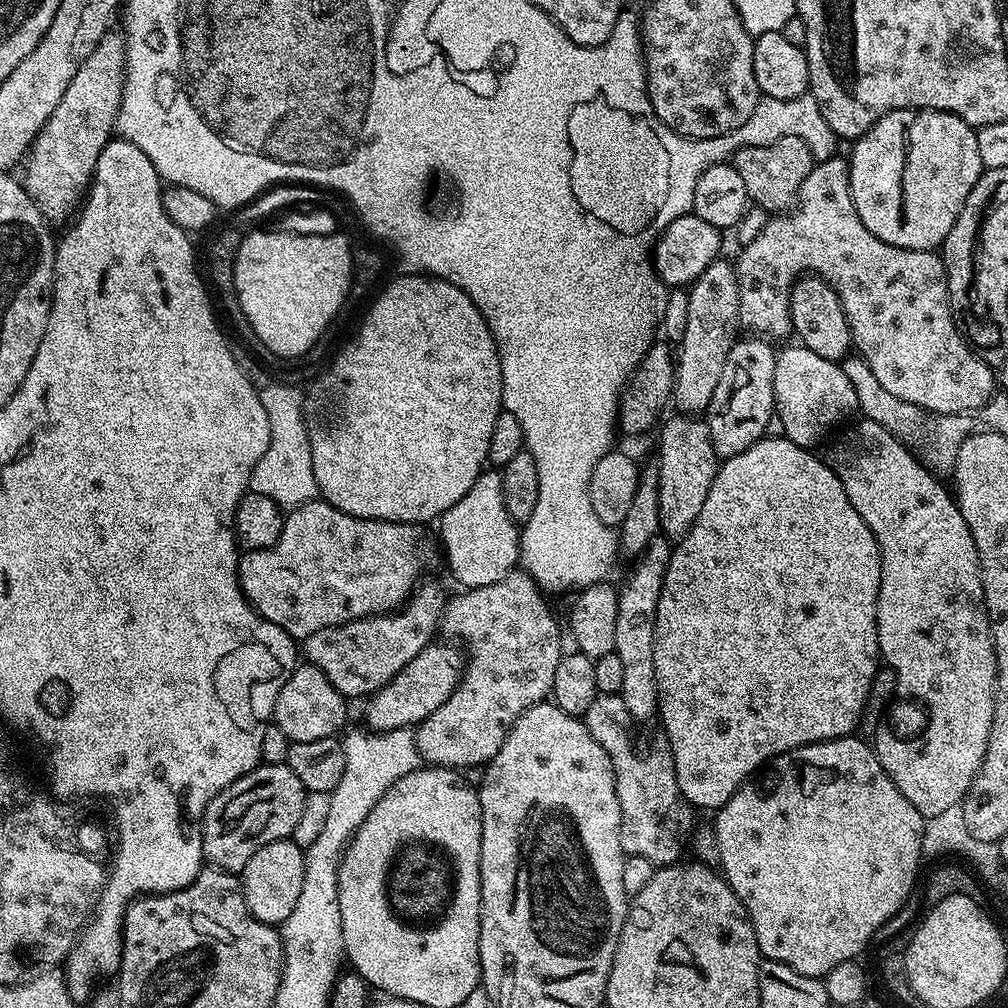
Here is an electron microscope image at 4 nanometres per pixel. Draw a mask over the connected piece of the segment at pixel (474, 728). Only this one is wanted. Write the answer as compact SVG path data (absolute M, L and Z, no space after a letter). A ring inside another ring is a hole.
M513 570L493 585L470 588L460 593L461 596L447 601L442 628L452 636L461 636L468 643L464 674L454 694L450 694L450 698L446 698L446 702L442 702L434 714L427 716L414 732L416 748L425 765L447 766L453 770L465 770L475 764L487 765L494 754L498 754L517 718L530 706L549 699L554 686L554 670L558 670L562 655L560 628L544 601L545 593L527 572Z

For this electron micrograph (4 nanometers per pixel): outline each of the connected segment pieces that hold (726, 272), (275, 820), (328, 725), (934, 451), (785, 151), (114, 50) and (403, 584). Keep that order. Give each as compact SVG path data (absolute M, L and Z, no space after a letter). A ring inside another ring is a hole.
M724 258L716 259L690 286L689 317L686 318L684 335L678 340L678 363L674 381L674 404L681 413L700 414L714 398L722 366L730 354L740 324L740 291L735 263L727 264Z
M261 763L252 772L239 776L206 806L202 821L205 861L225 872L243 873L246 862L250 862L262 846L291 837L298 818L302 818L305 795L298 774L294 774L287 763Z
M307 662L301 663L286 678L281 686L272 711L274 723L283 730L292 742L314 742L318 738L336 736L348 716L346 698L318 670Z
M859 354L845 356L842 367L846 378L850 378L850 386L854 386L857 409L867 419L878 422L886 431L892 433L899 440L903 440L909 446L915 445L916 436L920 436L924 432L920 444L924 447L925 454L938 467L948 468L948 470L955 469L958 450L964 439L971 436L974 431L971 415L941 416L939 414L929 414L910 402L902 402L902 398L894 398L894 394L890 394L890 390L886 390L886 386L882 386L882 382L878 382L878 378L874 378L874 370L870 370L870 366L866 363L864 357Z
M780 136L773 144L749 144L734 152L734 167L746 182L749 201L772 214L783 214L796 203L802 182L812 170L814 159L810 146L797 136Z
M115 30L105 32L86 62L78 66L74 78L70 78L70 86L66 86L66 94L62 94L62 102L58 102L54 114L50 114L32 141L26 160L28 169L22 175L22 183L30 198L40 207L45 220L67 221L85 199L98 158L114 136L116 116L124 97L127 67L128 42L125 33Z
M315 498L306 501L299 507L293 507L285 515L282 534L278 542L269 548L253 548L245 551L240 557L240 588L244 591L244 597L249 604L260 613L264 619L282 626L289 636L297 642L307 640L310 634L314 634L323 628L333 628L339 624L345 624L351 620L361 620L363 616L378 616L391 613L399 609L407 601L413 590L421 583L423 574L427 568L432 568L436 564L436 548L438 550L438 540L435 535L428 533L429 529L422 524L395 524L389 520L363 520L361 516L351 516L342 510L338 510L334 505L328 503L323 498Z

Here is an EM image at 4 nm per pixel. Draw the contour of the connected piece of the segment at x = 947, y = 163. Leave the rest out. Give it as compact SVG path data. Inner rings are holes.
M903 108L887 112L870 131L851 145L848 185L858 218L882 242L906 250L931 252L943 245L950 226L958 218L974 182L985 166L978 152L977 129L952 112L934 112L931 108Z

